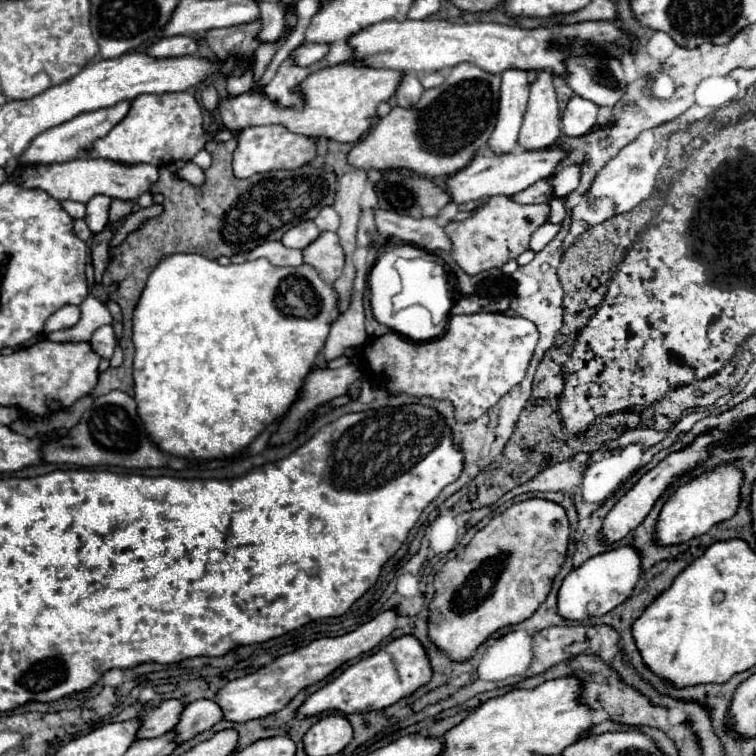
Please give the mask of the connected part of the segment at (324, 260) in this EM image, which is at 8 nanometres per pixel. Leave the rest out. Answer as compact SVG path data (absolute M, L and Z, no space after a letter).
M321 232L317 240L313 240L305 250L303 258L309 266L317 270L317 274L327 282L333 284L341 270L343 270L343 250L335 232Z

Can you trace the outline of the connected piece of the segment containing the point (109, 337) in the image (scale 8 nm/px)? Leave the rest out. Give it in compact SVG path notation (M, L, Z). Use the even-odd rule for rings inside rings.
M101 326L93 332L91 336L91 344L93 350L101 356L101 358L111 358L113 350L115 350L115 334L111 326Z

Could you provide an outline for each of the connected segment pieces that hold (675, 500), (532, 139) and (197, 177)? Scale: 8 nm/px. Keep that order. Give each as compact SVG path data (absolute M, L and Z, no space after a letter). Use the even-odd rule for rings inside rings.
M719 466L709 474L703 474L689 484L677 488L677 492L663 504L657 522L657 542L663 546L681 544L705 534L717 522L729 520L739 504L739 486L743 482L741 470L735 466Z
M539 70L537 80L529 90L531 94L519 132L519 146L523 150L543 150L561 136L561 118L551 72Z
M187 162L183 168L179 168L179 170L175 172L175 176L177 176L179 180L185 180L185 182L193 184L193 186L201 186L201 184L205 182L203 170L201 170L199 166L195 166L193 162Z

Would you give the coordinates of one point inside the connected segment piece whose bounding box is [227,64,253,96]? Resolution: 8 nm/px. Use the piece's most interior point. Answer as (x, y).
(235, 86)

